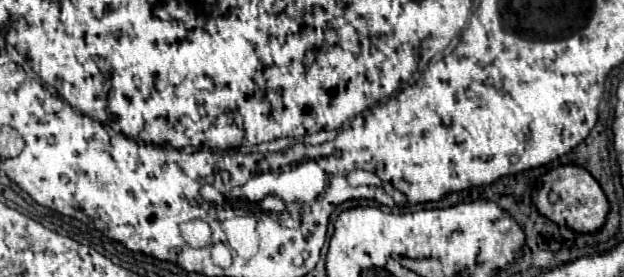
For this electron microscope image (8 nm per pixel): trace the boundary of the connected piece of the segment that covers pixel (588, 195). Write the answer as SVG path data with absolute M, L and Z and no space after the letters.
M562 165L550 169L542 175L532 191L532 201L536 209L546 215L556 225L568 227L578 233L594 233L598 231L608 215L608 199L596 179L578 165Z

